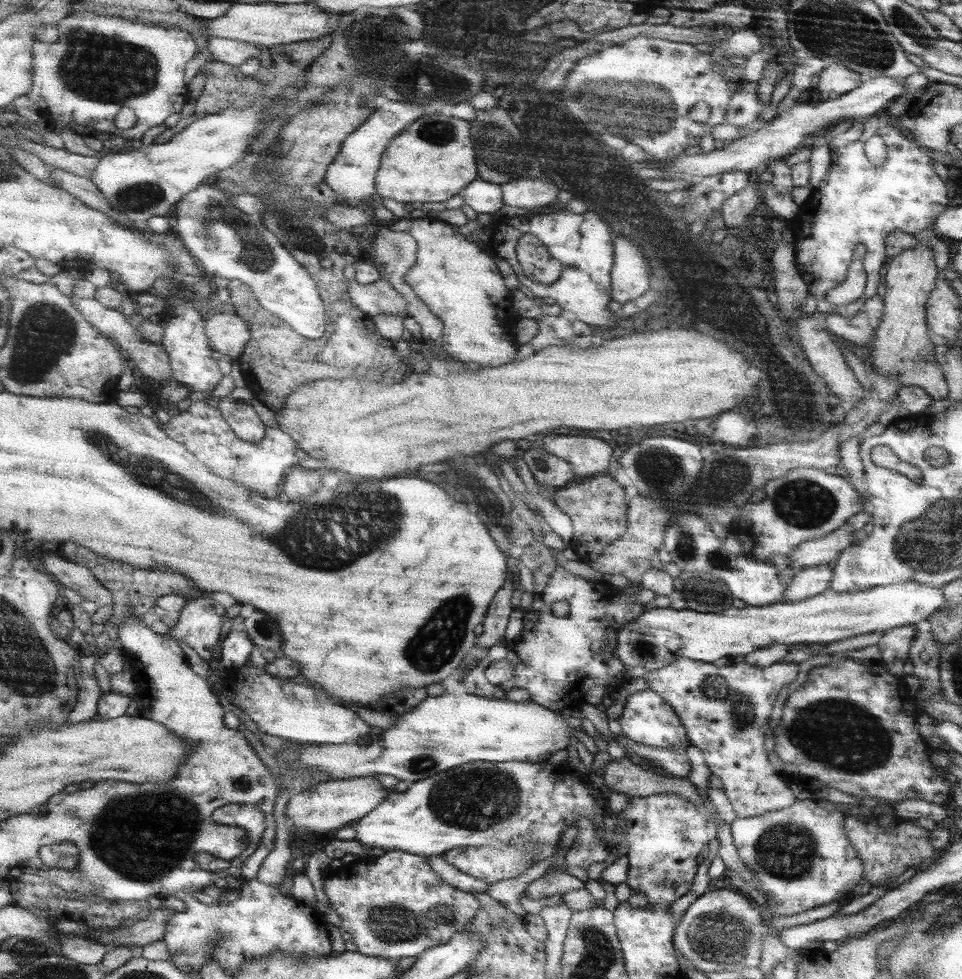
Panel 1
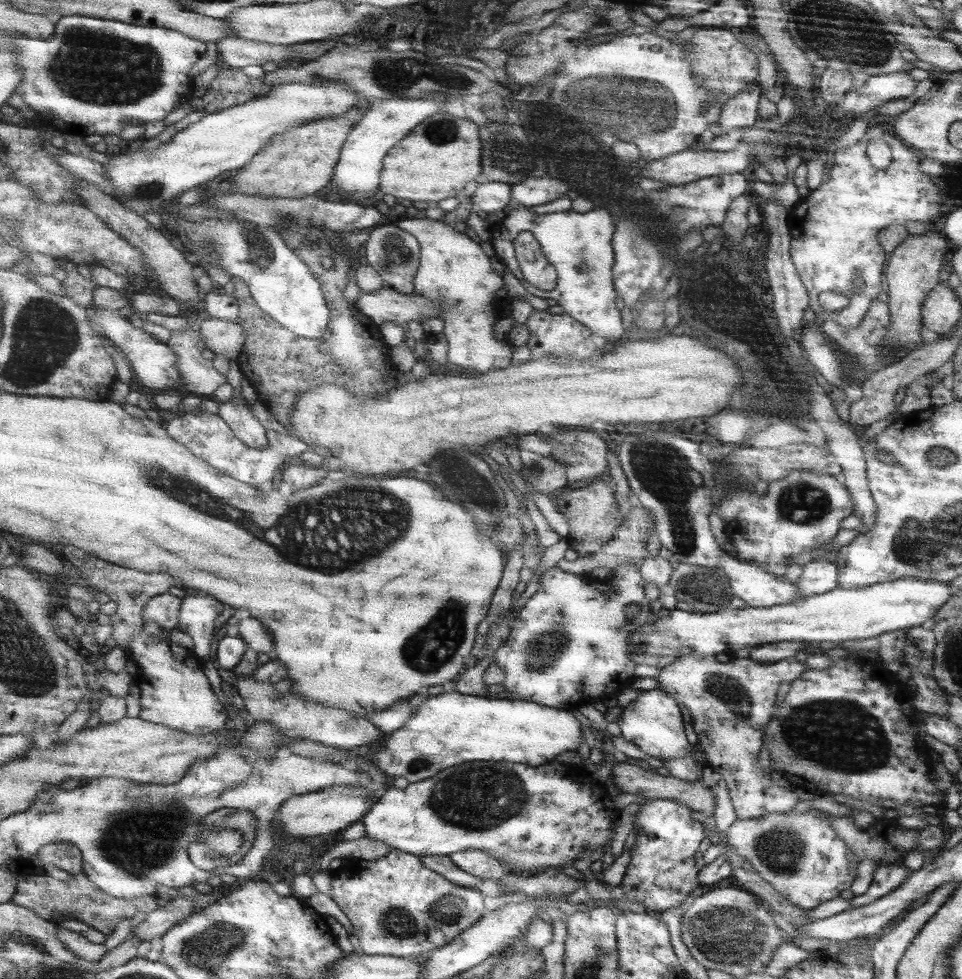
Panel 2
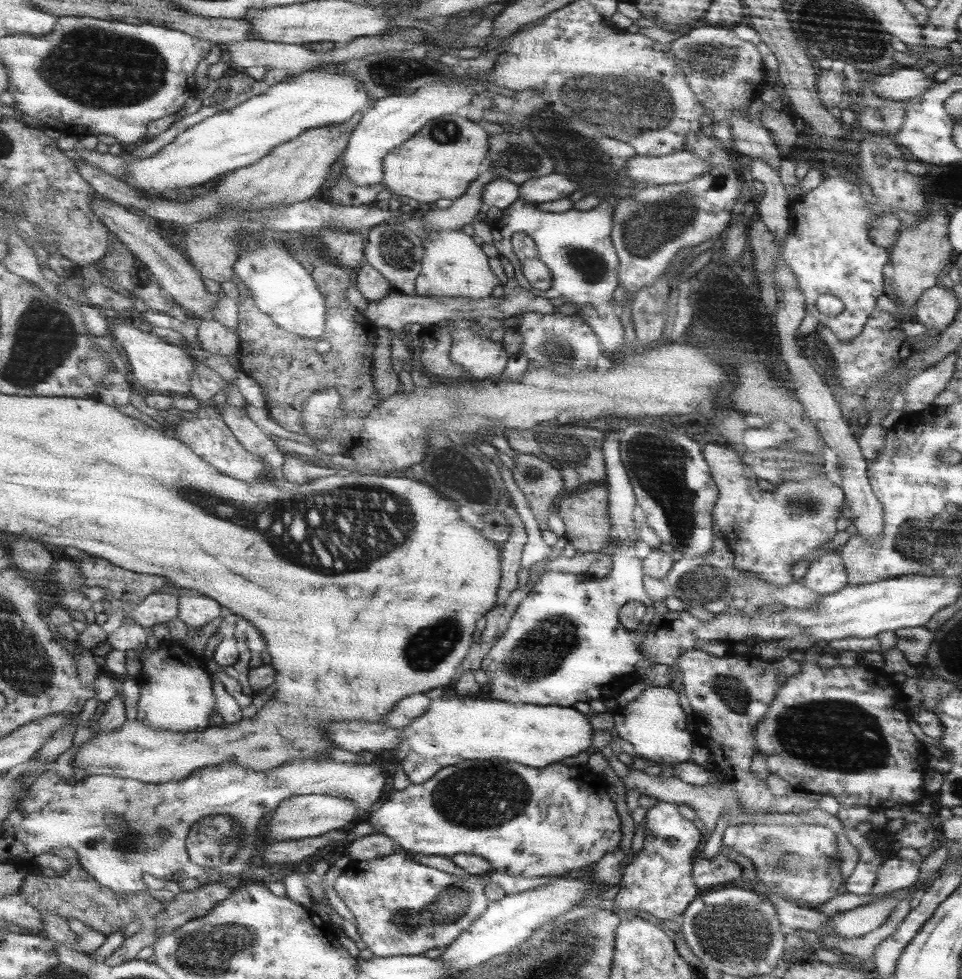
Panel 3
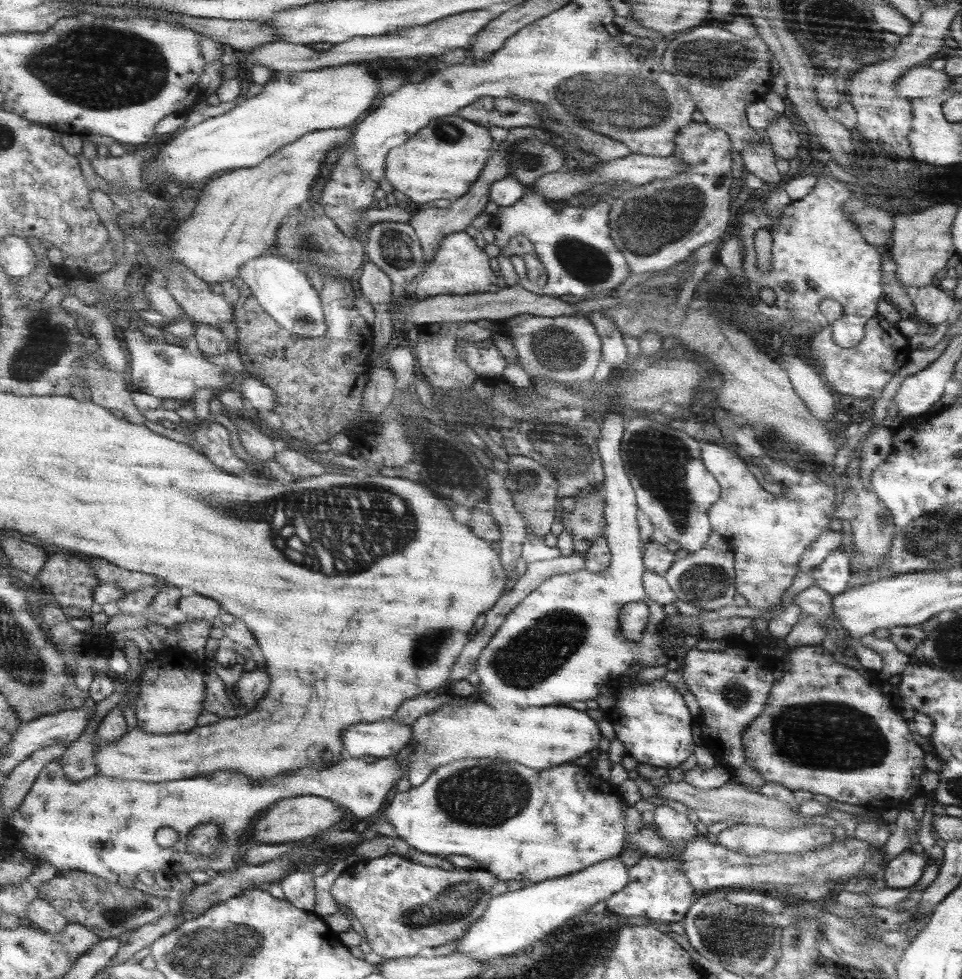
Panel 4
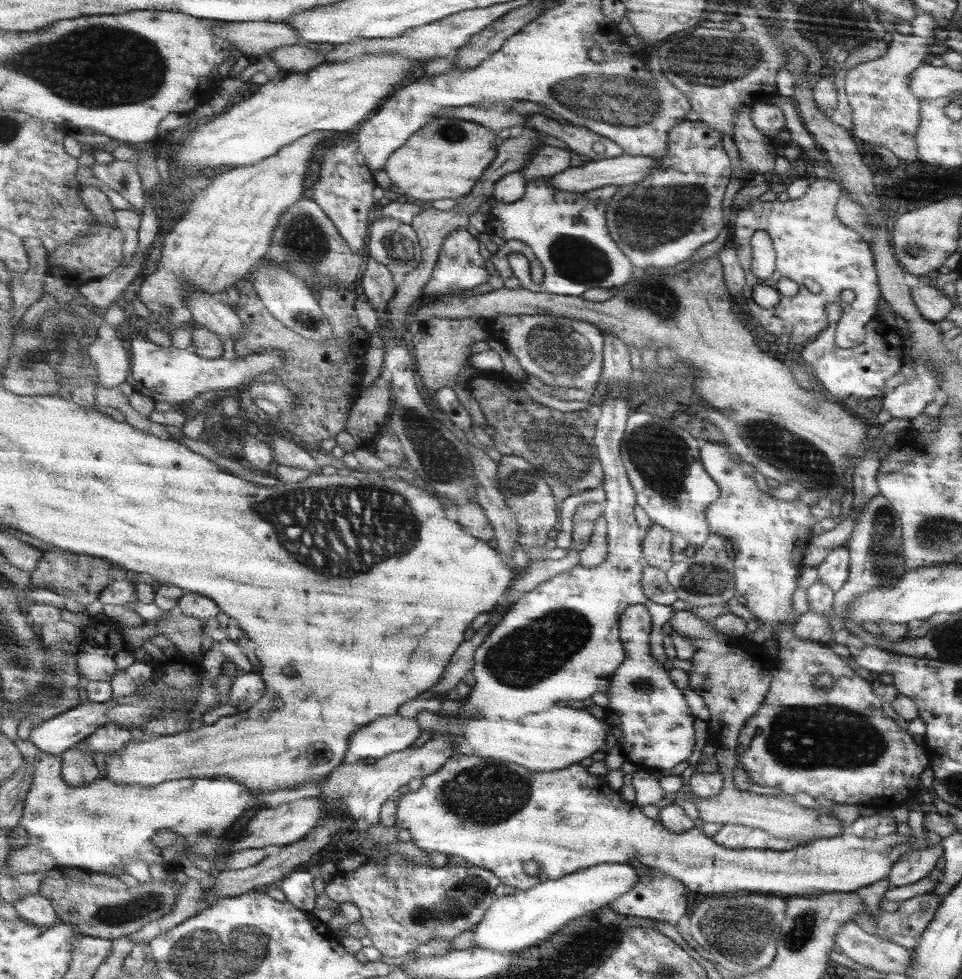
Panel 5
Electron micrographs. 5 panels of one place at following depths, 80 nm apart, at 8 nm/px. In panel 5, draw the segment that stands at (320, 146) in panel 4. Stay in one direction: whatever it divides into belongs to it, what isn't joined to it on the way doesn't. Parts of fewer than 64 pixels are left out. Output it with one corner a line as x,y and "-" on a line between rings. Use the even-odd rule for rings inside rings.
317,131
297,139
295,142
280,148
273,156
264,158
260,163
249,166
235,167
219,174
212,183
195,194
195,199
189,206
189,211
177,219
172,231
164,238
163,256
157,269
143,281
138,291
138,298
153,314
148,319
147,328
171,333
177,329
194,328
197,325
192,310
188,307
188,296
191,291
199,291
211,296
235,288
239,281
248,278
251,268
263,261
271,250
275,228
283,214
292,204
303,197
303,182
307,176
308,161
315,150
325,144
329,138
339,136
335,132

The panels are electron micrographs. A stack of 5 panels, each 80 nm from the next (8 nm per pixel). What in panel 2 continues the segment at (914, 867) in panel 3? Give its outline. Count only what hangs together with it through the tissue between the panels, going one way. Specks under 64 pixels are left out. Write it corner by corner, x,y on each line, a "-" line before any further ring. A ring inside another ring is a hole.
902,861
889,863
887,866
878,866
873,873
872,883
869,888
859,896
852,896
848,908
860,907
864,904
869,904
869,901
877,900
903,884
907,877
908,869
902,864

